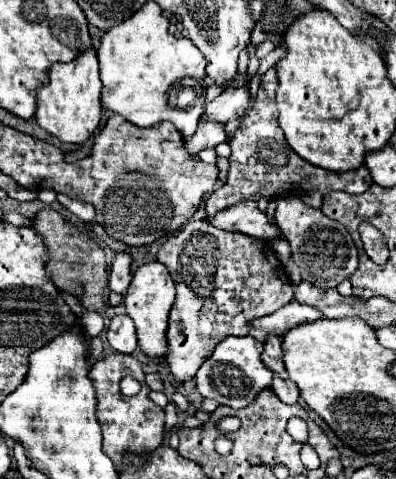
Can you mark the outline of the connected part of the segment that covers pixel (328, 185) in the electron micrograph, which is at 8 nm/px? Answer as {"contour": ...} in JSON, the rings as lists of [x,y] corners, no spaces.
{"contour":[[[275,66],[269,68],[261,76],[261,84],[255,96],[255,104],[245,114],[241,126],[233,132],[233,136],[227,140],[231,146],[231,158],[229,158],[229,180],[221,188],[217,188],[205,202],[207,214],[217,214],[233,204],[239,204],[243,200],[259,200],[259,198],[277,198],[285,192],[293,190],[315,190],[323,196],[335,190],[347,192],[347,194],[363,194],[373,184],[373,178],[365,166],[353,170],[353,172],[327,172],[323,168],[317,168],[303,158],[299,158],[291,146],[287,144],[283,130],[277,122],[277,106],[275,106],[275,88],[277,88],[277,74]]]}

